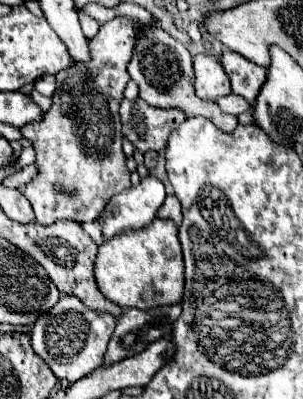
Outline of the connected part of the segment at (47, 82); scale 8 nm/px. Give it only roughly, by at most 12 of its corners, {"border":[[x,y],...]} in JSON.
{"border":[[54,75],[36,79],[36,89],[44,95],[52,95],[58,89]]}

